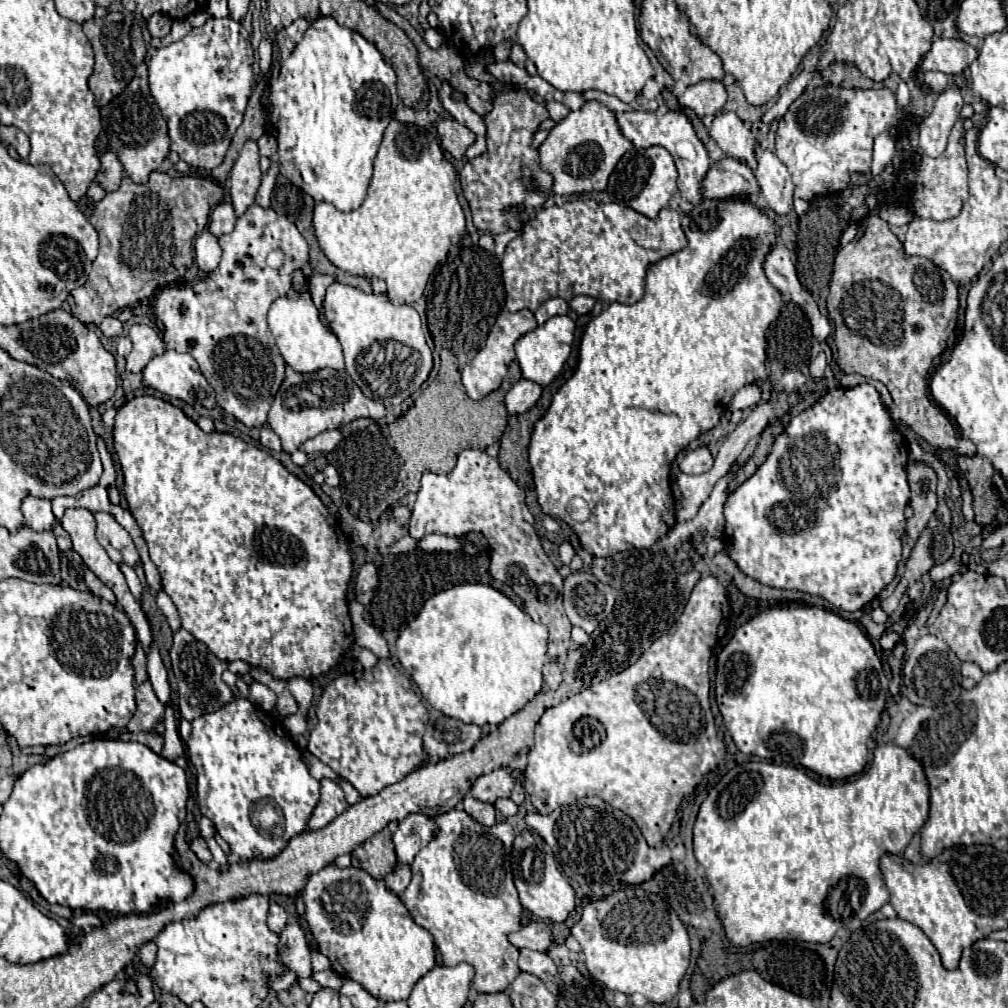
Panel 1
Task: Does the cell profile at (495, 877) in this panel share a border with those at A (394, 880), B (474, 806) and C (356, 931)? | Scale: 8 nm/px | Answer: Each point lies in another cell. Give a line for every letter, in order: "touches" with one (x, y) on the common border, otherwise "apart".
A: touches (409, 881)
B: touches (477, 820)
C: touches (418, 924)

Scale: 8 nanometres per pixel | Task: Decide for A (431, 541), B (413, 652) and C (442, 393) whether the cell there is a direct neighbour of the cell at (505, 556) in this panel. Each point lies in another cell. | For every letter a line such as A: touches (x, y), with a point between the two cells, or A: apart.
A: touches (440, 534)
B: touches (543, 624)
C: touches (450, 470)

